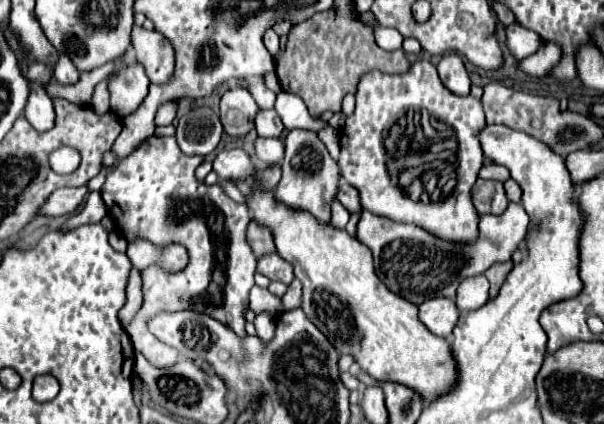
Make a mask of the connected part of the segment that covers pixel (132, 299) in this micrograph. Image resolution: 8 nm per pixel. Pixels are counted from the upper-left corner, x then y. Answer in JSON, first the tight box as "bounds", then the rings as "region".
{"bounds":[119,269,141,327],"region":[[[131,269],[127,287],[125,287],[125,305],[119,311],[119,321],[123,327],[129,325],[137,309],[141,309],[141,275],[137,269]]]}

